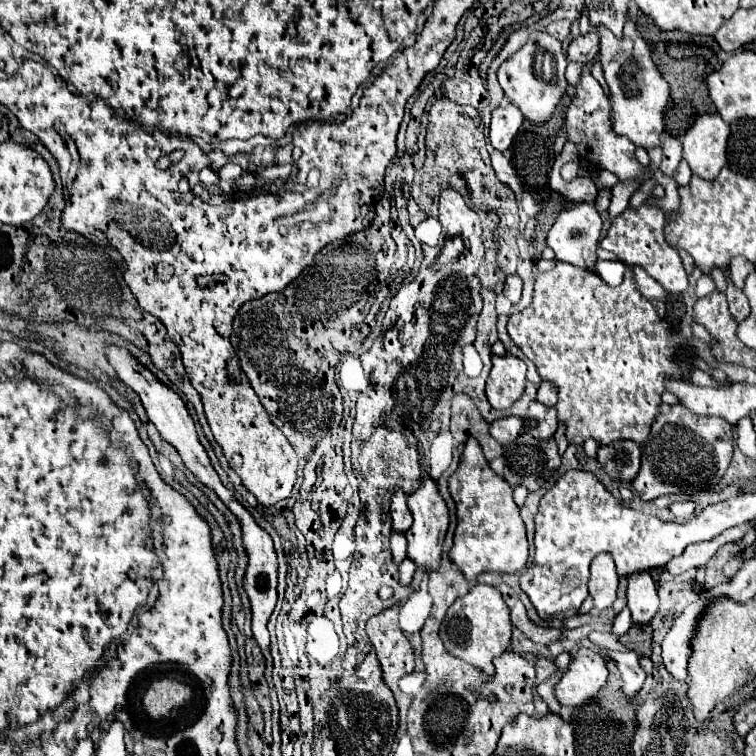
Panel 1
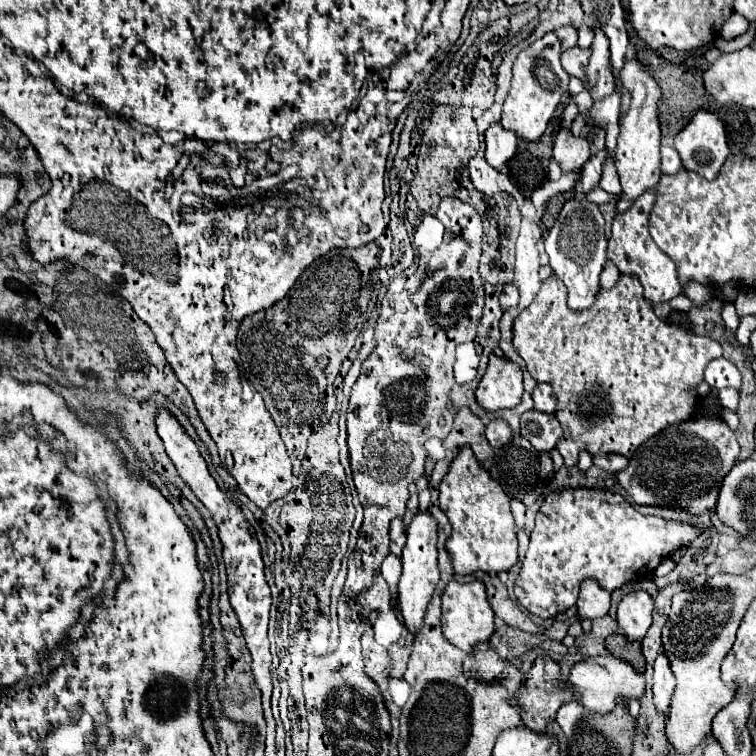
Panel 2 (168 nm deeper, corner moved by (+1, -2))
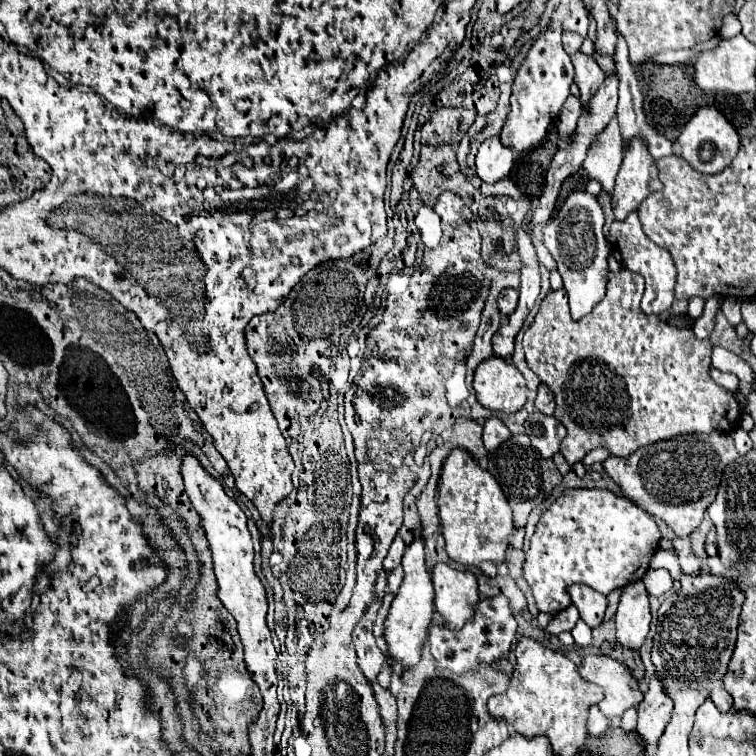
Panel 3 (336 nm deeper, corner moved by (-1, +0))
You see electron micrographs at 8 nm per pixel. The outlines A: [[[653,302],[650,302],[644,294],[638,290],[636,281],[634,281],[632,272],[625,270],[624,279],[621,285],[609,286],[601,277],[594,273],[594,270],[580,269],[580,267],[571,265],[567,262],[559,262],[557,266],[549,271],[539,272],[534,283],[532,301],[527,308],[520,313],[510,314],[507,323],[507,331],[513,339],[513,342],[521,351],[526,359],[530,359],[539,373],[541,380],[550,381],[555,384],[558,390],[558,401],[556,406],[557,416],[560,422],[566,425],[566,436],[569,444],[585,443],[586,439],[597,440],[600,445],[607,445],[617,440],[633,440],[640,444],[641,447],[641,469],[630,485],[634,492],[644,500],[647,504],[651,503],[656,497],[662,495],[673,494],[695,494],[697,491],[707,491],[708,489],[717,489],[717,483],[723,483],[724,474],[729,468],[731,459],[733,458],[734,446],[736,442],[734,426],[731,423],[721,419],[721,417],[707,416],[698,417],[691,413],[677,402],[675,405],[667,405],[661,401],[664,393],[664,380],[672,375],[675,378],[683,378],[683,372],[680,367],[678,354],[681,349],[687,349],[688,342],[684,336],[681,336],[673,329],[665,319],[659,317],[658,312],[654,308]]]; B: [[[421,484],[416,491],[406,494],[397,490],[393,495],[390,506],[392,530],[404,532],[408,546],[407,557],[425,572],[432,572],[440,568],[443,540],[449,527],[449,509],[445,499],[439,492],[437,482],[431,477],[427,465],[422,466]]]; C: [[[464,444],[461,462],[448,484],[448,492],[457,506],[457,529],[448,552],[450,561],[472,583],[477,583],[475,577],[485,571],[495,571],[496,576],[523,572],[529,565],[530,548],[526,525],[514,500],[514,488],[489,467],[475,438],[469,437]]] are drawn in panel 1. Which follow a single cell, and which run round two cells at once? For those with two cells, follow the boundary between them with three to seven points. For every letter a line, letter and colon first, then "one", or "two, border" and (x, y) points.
A: two, border (662, 402), (657, 407), (648, 436), (642, 445)
B: two, border (408, 494), (406, 505), (412, 515), (412, 522), (406, 532)
C: one

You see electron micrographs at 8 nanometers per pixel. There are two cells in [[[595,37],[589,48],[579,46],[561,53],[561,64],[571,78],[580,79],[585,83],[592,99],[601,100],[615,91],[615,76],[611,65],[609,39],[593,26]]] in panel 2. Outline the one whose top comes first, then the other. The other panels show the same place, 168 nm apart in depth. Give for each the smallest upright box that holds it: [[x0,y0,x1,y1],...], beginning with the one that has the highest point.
[[585,26,615,101],[561,46,591,83]]

